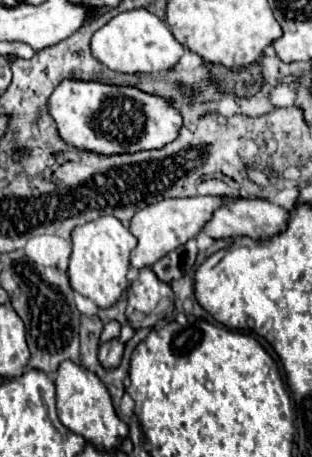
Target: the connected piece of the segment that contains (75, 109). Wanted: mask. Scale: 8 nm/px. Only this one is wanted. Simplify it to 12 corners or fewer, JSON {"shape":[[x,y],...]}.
{"shape":[[63,80],[59,134],[91,152],[175,140],[179,112],[129,86]]}

